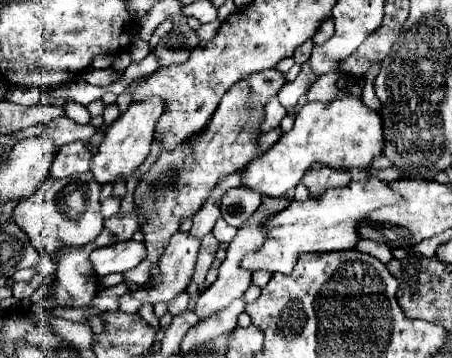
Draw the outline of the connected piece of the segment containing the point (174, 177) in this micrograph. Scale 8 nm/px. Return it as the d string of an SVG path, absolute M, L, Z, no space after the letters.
M275 68L251 74L249 78L237 82L219 102L219 108L215 110L207 130L199 134L195 142L191 142L193 148L183 150L183 156L159 156L153 168L139 180L139 186L135 190L135 202L145 210L147 218L141 226L145 234L147 258L139 266L135 266L135 270L127 270L127 274L123 274L125 282L143 286L151 276L151 262L159 260L159 254L163 252L163 246L167 246L169 236L179 230L181 218L191 218L195 214L195 210L203 204L203 198L207 198L211 186L215 186L219 178L225 178L227 174L251 162L251 158L259 156L259 148L255 142L261 134L259 124L263 120L263 106L269 98L277 96L285 82L285 74Z

